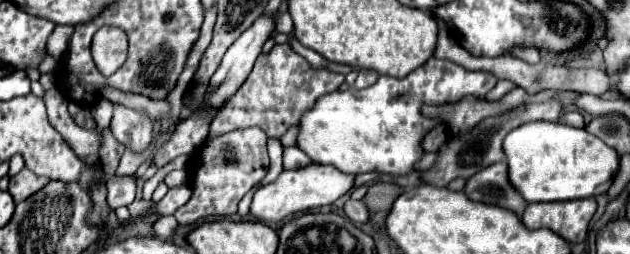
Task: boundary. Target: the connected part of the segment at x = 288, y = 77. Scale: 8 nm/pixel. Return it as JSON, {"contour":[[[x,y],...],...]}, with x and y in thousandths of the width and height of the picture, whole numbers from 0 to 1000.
{"contour":[[[456,169],[437,177],[424,217],[408,224],[398,295],[373,366],[373,390],[367,390],[367,406],[348,437],[348,469],[335,484],[332,539],[348,539],[373,508],[411,500],[424,524],[424,539],[446,547],[459,500],[475,484],[481,437],[487,437],[500,390],[506,390],[513,366],[535,358],[544,319],[548,303],[541,287],[529,287],[519,264],[494,264],[494,248],[471,217]]]}

